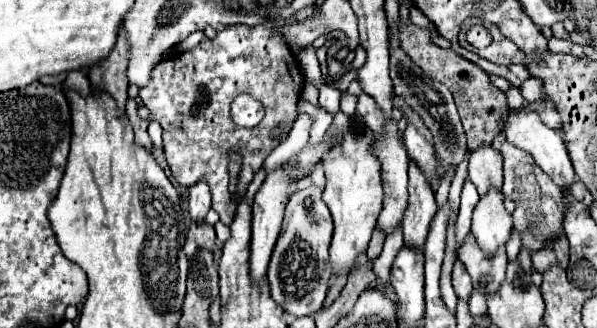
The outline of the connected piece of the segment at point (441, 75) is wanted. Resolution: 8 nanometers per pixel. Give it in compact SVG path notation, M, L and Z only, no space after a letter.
M400 23L400 47L428 77L444 83L454 95L454 101L460 111L460 119L468 137L468 149L476 151L478 147L492 145L494 137L500 135L504 127L504 121L508 117L508 105L506 105L506 93L492 85L490 75L482 71L478 65L474 65L472 61L456 55L452 49L442 49L434 45L430 41L430 33L416 25Z

